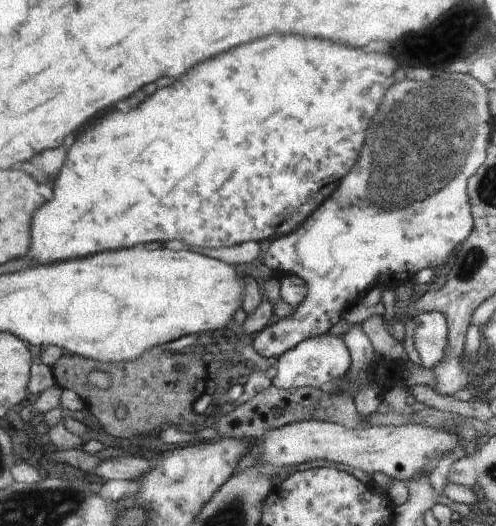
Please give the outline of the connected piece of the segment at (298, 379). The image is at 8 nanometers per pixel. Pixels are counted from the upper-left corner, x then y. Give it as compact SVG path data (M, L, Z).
M327 333L300 342L295 348L284 352L275 364L271 382L278 389L298 389L304 387L328 388L330 383L344 377L351 368L351 357L344 340L340 336Z

